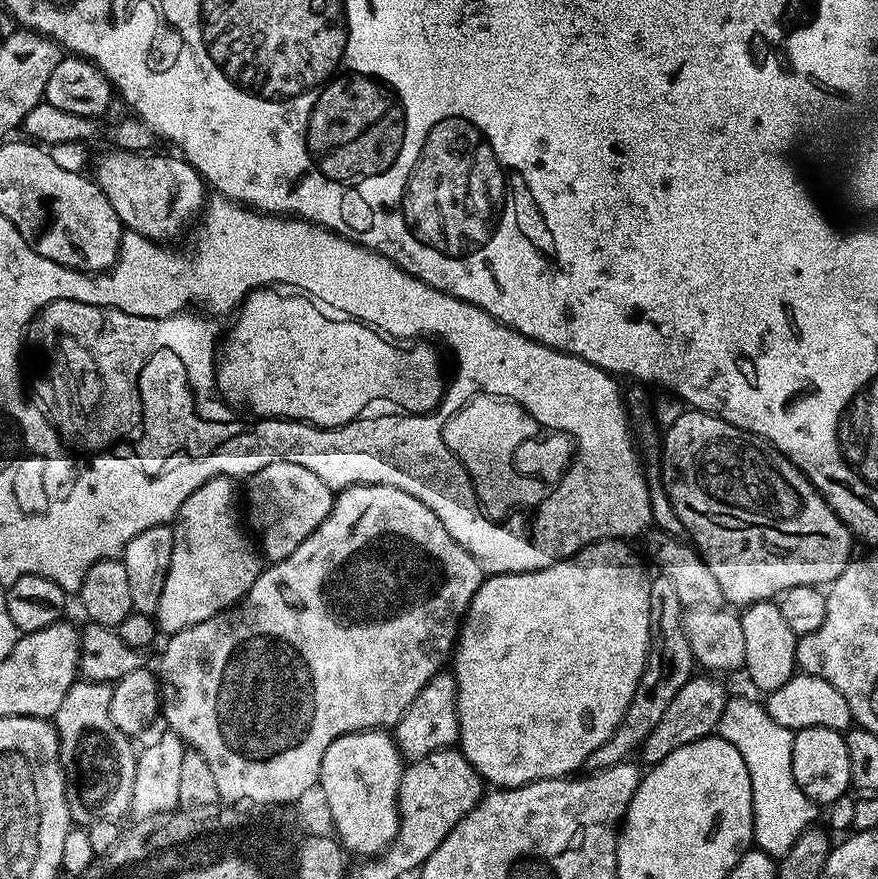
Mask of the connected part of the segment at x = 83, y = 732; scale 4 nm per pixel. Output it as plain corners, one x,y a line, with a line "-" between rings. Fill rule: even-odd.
83,678
72,684
62,699
54,723
60,739
60,764
64,767
64,793
68,799
68,809
73,825
87,826
96,820
119,821
120,816
128,816
134,794
134,770
136,769
137,745
116,725
112,717
113,685
94,682

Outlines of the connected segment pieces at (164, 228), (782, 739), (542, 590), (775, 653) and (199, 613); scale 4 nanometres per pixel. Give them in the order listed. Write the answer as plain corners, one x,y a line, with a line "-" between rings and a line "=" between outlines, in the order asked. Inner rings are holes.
111,151
97,158
94,179
128,232
142,234
145,240
172,242
195,216
197,219
205,207
207,189
200,172
184,157
=
733,695
720,719
718,734
734,745
746,762
746,770
750,770
755,847
773,858
785,856
801,834
817,823
818,812
818,805
806,798
798,782
794,782
793,729
778,726
763,703
755,704
744,696
=
620,538
599,540
596,544
585,544
579,552
575,552
574,555
569,556
566,560
557,560
556,563
551,564
548,568
543,568
537,572
507,572
501,576
488,576
478,586
478,594
474,594
474,598
468,607
468,612
464,615
458,633
458,643
454,649
457,688
457,692
454,693
456,702
455,719
458,721
458,740
460,736
458,747
460,751
464,753
465,758
474,766
474,770
479,774
480,779
489,785
495,786
497,789
521,788
522,785
532,784
535,780
554,780
567,777
569,774
583,769
584,759
594,750
598,750
598,746
602,746
602,742
606,742
606,738
610,738
610,734
614,734
618,722
622,722
622,714
626,714
626,706
630,706
630,698
634,698
634,690
638,690
638,682
644,673
644,664
648,661
648,639
650,638
650,572
644,569
645,561
643,559
640,561
639,558
632,553
632,548
628,544
631,543
625,542
=
759,600
756,604
747,605
739,613
742,622
742,635
746,641
746,658
743,671
748,672
748,680
761,694
767,694
786,686
797,671
796,641
794,630
782,618
779,603
770,600
=
215,476
210,482
198,486
190,498
180,505
172,533
174,550
170,554
170,570
162,588
162,598
158,602
159,613
193,612
193,617
216,616
226,612
233,604
239,604
254,586
262,571
262,556
254,543
253,537
246,531
242,519
242,508
236,505
235,479
226,476

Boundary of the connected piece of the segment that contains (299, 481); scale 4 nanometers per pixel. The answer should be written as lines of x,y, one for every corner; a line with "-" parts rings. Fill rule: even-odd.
270,462
270,466
262,466
262,470
247,477
246,484
246,524
258,541
263,559
268,562
290,558
290,554
326,522
332,509
334,489
319,472
306,470
306,466
298,466
298,462

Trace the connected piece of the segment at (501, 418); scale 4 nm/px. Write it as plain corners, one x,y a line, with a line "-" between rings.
478,394
459,408
453,420
444,422
442,438
449,453
456,457
460,467
468,473
474,495
489,520
503,521
500,519
511,508
532,510
545,499
545,485
534,476
521,476
512,462
512,456
518,446
537,436
536,418
520,405
519,400
513,400
503,394

